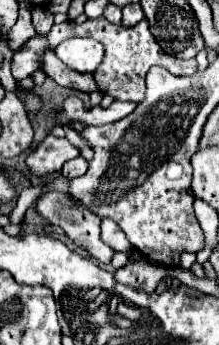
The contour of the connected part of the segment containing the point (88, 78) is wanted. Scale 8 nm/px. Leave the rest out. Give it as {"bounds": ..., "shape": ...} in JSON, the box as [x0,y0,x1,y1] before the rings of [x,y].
{"bounds":[42,50,98,92],"shape":[[[46,50],[46,54],[42,56],[44,60],[44,72],[60,86],[68,86],[68,88],[74,88],[74,90],[82,90],[82,92],[94,92],[98,90],[96,86],[96,80],[92,74],[80,74],[80,72],[74,72],[72,68],[68,68],[62,60],[56,58],[54,50]]]}

